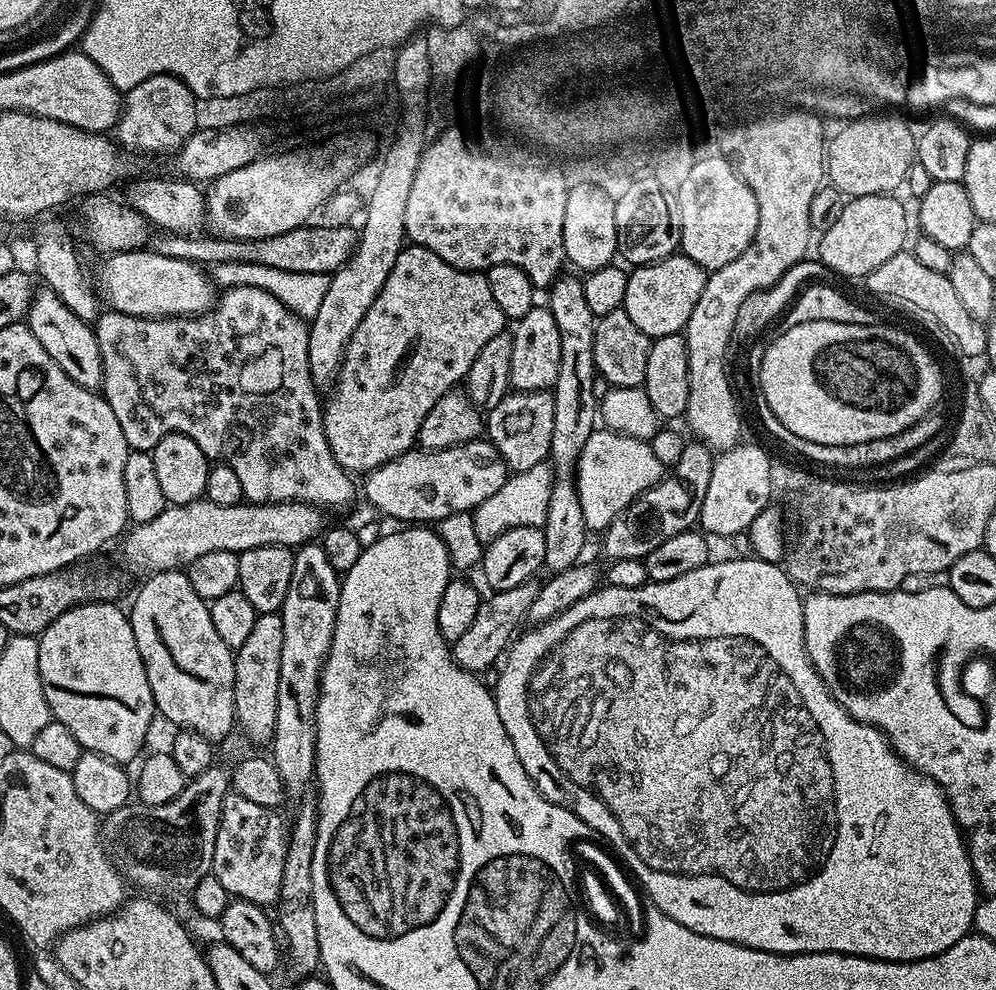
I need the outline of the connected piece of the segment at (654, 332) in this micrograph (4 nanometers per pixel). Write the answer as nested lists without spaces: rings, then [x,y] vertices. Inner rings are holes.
[[[673,254],[653,264],[641,264],[628,272],[624,309],[630,314],[630,322],[650,338],[683,333],[707,281],[706,270],[683,254]]]

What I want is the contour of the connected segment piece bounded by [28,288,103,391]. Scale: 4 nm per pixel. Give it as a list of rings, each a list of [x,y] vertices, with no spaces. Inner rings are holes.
[[[47,288],[37,289],[28,315],[28,325],[38,342],[42,343],[42,348],[72,381],[92,391],[103,385],[102,358],[95,329],[78,318],[55,292]]]

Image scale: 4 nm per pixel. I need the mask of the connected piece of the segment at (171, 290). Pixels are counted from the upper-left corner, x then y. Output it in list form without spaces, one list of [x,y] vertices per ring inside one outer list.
[[[151,250],[113,252],[103,257],[98,292],[113,312],[131,316],[199,316],[214,303],[214,285],[201,265]]]

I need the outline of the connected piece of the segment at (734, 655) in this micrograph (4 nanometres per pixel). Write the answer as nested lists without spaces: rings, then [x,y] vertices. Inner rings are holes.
[[[759,558],[751,559],[720,560],[717,564],[709,562],[698,570],[690,570],[690,574],[682,574],[682,578],[674,578],[670,582],[661,584],[649,582],[640,588],[600,586],[586,598],[574,602],[574,606],[570,606],[553,620],[529,627],[529,632],[521,631],[511,641],[499,665],[499,668],[501,667],[500,677],[496,680],[496,688],[494,684],[498,718],[502,718],[502,726],[506,726],[506,734],[510,734],[510,742],[514,742],[518,762],[522,762],[526,774],[532,779],[538,791],[544,795],[545,800],[554,802],[570,810],[578,818],[582,818],[582,822],[586,822],[593,833],[596,831],[601,836],[599,837],[601,841],[609,840],[616,847],[615,855],[623,861],[627,871],[636,880],[640,879],[639,887],[644,892],[648,891],[647,899],[656,904],[658,910],[662,910],[662,914],[671,918],[672,923],[686,926],[690,932],[718,938],[722,942],[734,942],[738,946],[746,946],[754,950],[775,952],[782,956],[797,956],[800,952],[841,952],[843,956],[869,956],[871,960],[911,962],[942,954],[950,950],[954,942],[958,942],[973,931],[972,919],[978,903],[978,885],[976,872],[972,869],[972,857],[968,854],[965,833],[956,823],[952,808],[948,804],[948,796],[944,793],[943,788],[928,776],[908,767],[888,743],[887,736],[880,729],[858,722],[828,693],[828,688],[814,670],[804,649],[804,601],[797,585],[792,583],[788,573],[780,564],[771,564]]]

